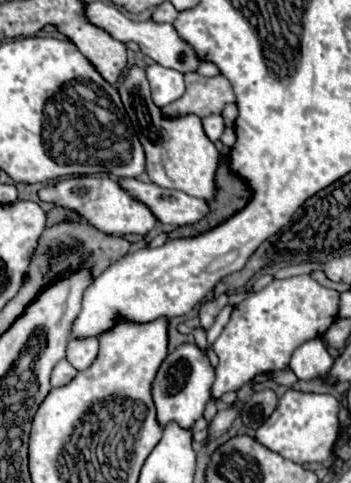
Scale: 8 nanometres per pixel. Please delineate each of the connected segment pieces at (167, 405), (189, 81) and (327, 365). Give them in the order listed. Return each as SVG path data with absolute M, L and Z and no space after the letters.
M181 344L173 350L151 384L151 394L157 408L159 426L165 428L169 422L177 422L181 428L191 428L197 418L203 416L205 404L211 398L211 384L215 380L215 370L209 364L209 358L195 344Z
M191 72L185 74L185 84L187 84L187 92L179 100L171 102L161 110L165 118L177 118L185 114L207 118L211 114L221 114L225 104L235 102L233 88L229 80L221 74L213 78L205 78Z
M315 338L293 352L289 366L299 380L327 380L329 370L333 368L333 358L329 356L325 344Z

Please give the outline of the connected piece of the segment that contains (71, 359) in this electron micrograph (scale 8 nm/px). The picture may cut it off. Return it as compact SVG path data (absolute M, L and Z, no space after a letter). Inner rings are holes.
M81 338L81 340L69 340L67 346L67 362L77 368L85 370L89 368L99 354L99 340L97 338Z

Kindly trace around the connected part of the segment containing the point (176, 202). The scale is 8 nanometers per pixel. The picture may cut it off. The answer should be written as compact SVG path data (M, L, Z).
M121 178L121 186L137 200L145 202L157 220L171 226L195 224L209 212L209 204L181 190L167 190L151 182L139 182L135 178Z

